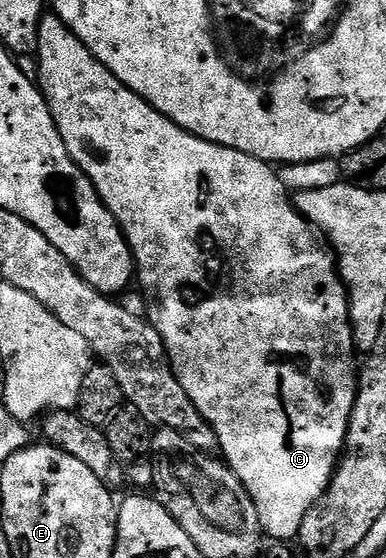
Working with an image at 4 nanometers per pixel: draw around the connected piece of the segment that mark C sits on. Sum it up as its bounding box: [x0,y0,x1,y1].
[37,18,357,540]

